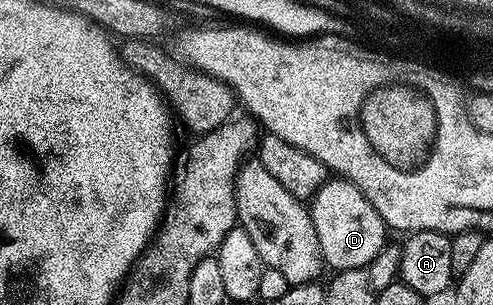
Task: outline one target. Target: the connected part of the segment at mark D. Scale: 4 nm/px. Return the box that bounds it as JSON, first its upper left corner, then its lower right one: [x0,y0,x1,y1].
[311,180,387,269]

